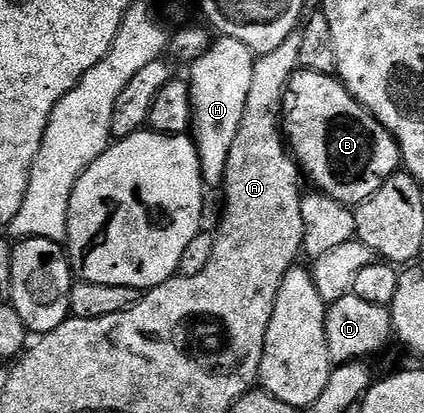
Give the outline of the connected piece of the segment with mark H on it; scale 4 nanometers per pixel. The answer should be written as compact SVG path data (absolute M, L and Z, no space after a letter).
M220 37L198 61L191 64L192 125L196 152L200 158L200 176L205 184L223 184L226 157L230 157L230 145L242 125L242 109L246 109L246 93L250 93L250 73L254 53L242 41Z

